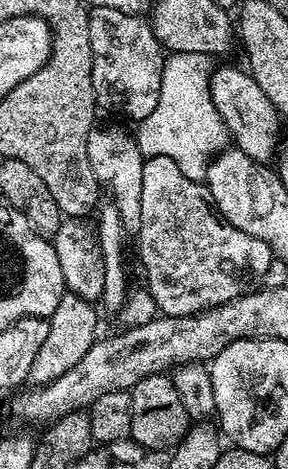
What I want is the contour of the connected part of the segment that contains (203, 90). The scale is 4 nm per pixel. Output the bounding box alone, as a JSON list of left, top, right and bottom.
[134,53,230,182]

